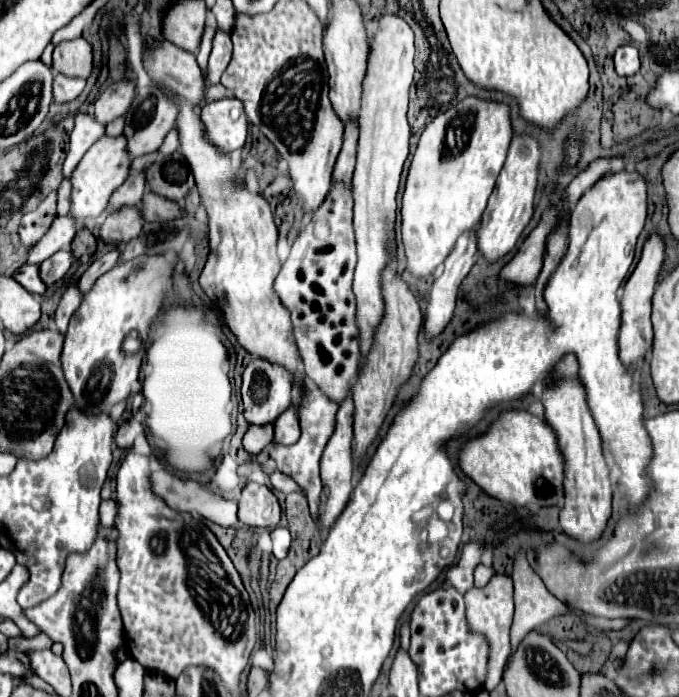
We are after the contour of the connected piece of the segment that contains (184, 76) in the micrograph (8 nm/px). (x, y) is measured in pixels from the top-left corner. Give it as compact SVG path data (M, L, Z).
M153 41L143 51L143 67L155 83L171 87L171 91L179 93L187 103L197 105L203 99L203 73L193 53L169 41Z

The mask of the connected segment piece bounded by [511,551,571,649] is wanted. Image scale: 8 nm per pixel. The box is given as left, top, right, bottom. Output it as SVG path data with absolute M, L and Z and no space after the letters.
M517 551L513 559L513 583L515 583L515 617L511 627L511 647L515 649L523 635L531 629L551 621L557 615L569 615L571 611L555 599L543 583L537 583L535 571L529 567L525 553Z

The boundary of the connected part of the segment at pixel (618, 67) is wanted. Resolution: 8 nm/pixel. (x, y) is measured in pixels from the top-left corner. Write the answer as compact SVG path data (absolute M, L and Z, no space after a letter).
M621 45L615 53L615 71L619 75L635 75L639 71L639 51L635 45Z

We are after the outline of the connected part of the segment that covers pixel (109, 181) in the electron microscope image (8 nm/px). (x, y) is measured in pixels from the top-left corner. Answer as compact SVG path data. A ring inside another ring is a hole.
M103 135L97 143L93 143L93 147L83 155L77 169L71 175L71 183L73 183L71 215L75 217L75 221L101 215L105 211L107 201L109 201L111 193L115 191L115 187L119 187L127 179L129 167L131 167L131 159L129 159L125 135L117 135L117 137Z

